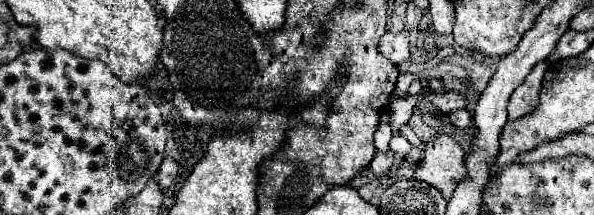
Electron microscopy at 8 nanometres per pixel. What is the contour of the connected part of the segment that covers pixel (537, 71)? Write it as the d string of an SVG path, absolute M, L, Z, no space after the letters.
M540 62L534 66L534 70L526 76L526 80L516 88L516 92L510 98L510 108L508 108L508 120L516 120L524 114L530 114L534 106L538 104L538 94L540 94L540 84L542 76L548 68L548 62Z

